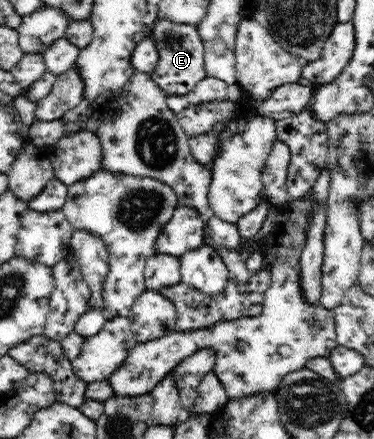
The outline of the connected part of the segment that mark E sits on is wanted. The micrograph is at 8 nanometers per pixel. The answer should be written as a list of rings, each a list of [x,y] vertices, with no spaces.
[[[158,16],[150,26],[154,47],[158,51],[157,66],[150,72],[150,78],[167,94],[184,95],[194,89],[207,75],[204,67],[204,47],[197,31],[197,25],[172,22],[170,18]]]

